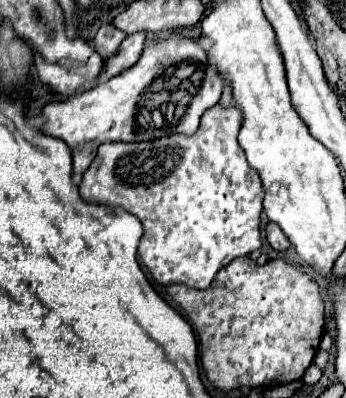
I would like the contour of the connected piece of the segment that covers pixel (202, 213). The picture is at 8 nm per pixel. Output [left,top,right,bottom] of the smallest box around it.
[78,106,264,288]

